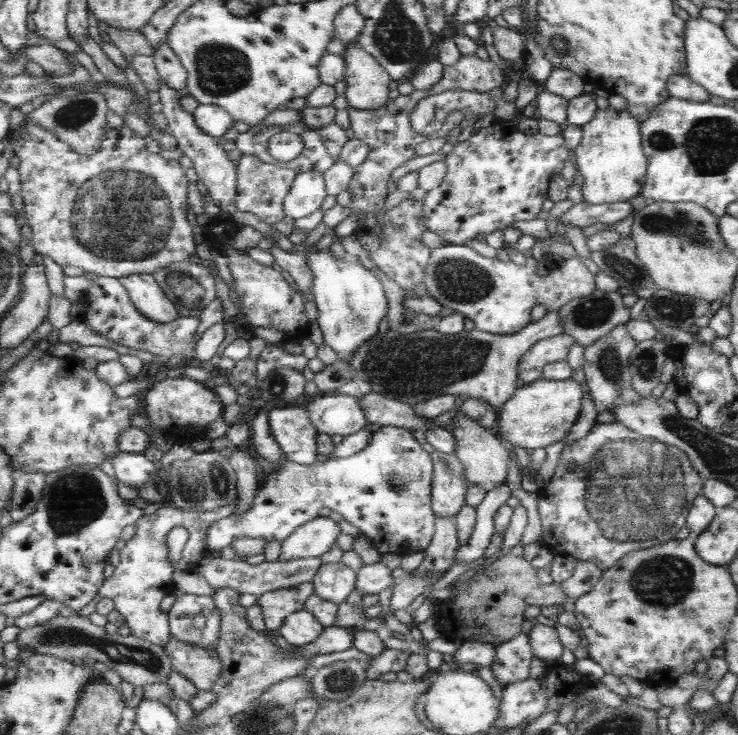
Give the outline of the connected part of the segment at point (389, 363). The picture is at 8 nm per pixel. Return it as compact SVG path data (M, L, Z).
M547 311L537 322L529 323L515 334L493 334L477 328L464 330L457 334L445 334L437 329L401 334L395 330L385 333L378 332L377 336L362 344L352 358L352 368L357 374L356 378L369 383L371 390L407 404L418 405L424 400L447 394L466 394L469 398L481 398L490 402L499 414L506 402L518 391L518 366L523 355L535 346L542 338L549 338L563 333L563 321L559 319L556 311Z

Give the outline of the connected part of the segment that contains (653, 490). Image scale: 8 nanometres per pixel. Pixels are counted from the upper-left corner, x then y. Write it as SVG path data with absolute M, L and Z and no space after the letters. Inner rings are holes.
M615 421L612 423L596 422L577 440L565 443L562 446L555 470L548 478L548 483L537 490L538 515L539 521L541 521L541 536L538 543L540 546L546 546L549 550L552 550L553 554L570 554L576 560L587 560L587 562L595 564L599 570L604 571L628 552L651 548L651 544L663 544L665 540L675 540L675 536L679 536L679 528L685 526L687 510L689 510L694 496L699 495L702 491L702 483L702 477L698 475L698 472L695 472L694 468L691 468L687 455L681 452L679 448L641 436ZM570 464L574 464L574 471L570 471Z

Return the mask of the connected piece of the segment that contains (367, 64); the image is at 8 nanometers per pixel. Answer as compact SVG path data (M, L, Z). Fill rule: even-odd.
M347 44L346 91L344 96L349 107L359 110L375 110L387 106L389 84L393 77L387 69L369 52L358 44Z

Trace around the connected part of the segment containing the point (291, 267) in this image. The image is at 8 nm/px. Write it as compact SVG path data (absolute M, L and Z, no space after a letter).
M274 244L269 252L275 258L277 268L288 271L289 275L301 292L313 292L313 271L309 265L308 256L302 256L297 253L283 252L277 244Z

